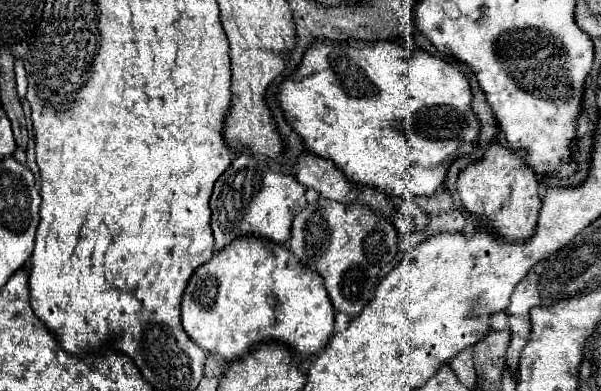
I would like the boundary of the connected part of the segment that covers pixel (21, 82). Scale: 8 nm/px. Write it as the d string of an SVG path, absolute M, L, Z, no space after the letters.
M16 61L16 87L18 87L18 99L24 101L26 87L28 87L28 79L26 79L26 71L24 71L22 61Z

